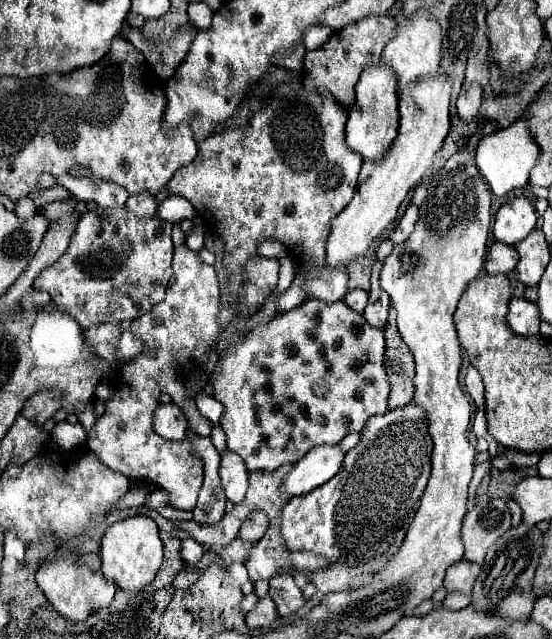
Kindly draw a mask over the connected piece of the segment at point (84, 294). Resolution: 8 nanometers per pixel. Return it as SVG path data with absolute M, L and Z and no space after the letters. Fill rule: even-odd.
M125 209L119 211L87 211L81 215L77 229L71 237L67 251L41 275L35 279L33 287L39 291L47 291L53 303L71 315L83 329L101 323L121 323L125 319L133 321L141 313L149 311L155 303L159 303L165 295L165 287L171 279L171 261L173 261L173 241L171 241L173 223L159 219L157 215L139 219L129 215Z

